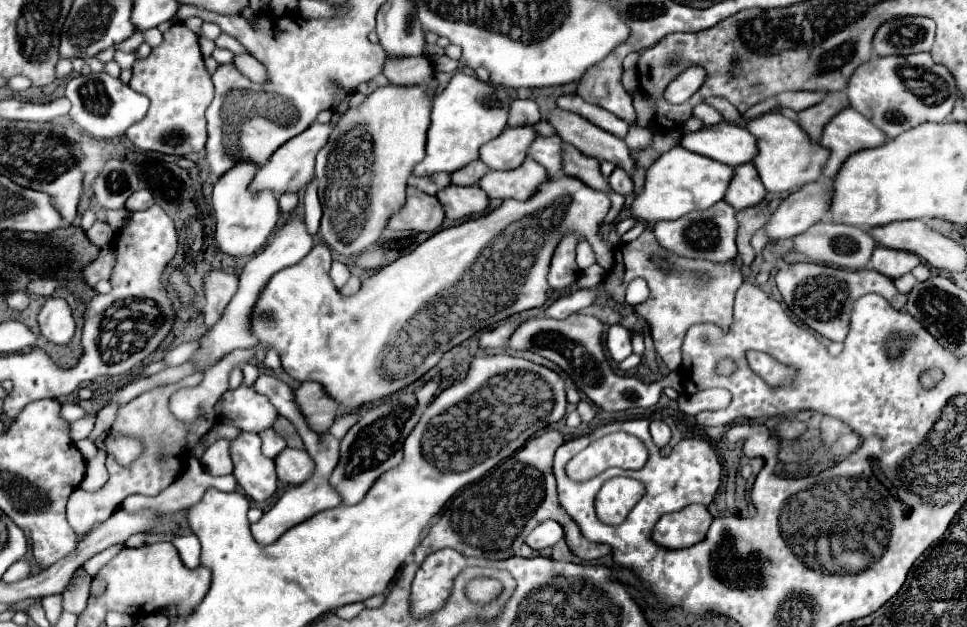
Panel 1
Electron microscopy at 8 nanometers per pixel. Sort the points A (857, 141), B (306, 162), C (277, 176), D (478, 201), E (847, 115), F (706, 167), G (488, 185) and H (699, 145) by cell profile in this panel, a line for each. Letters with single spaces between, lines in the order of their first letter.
A E
B C
D
F
G
H

